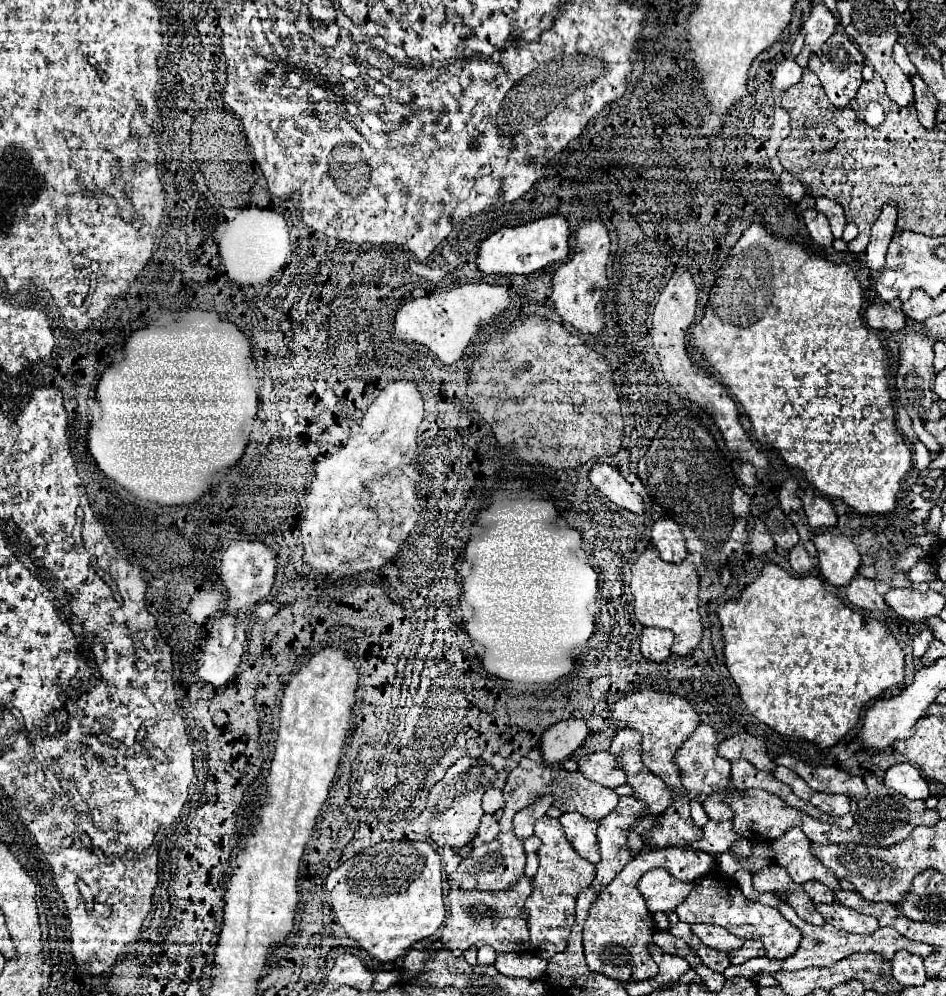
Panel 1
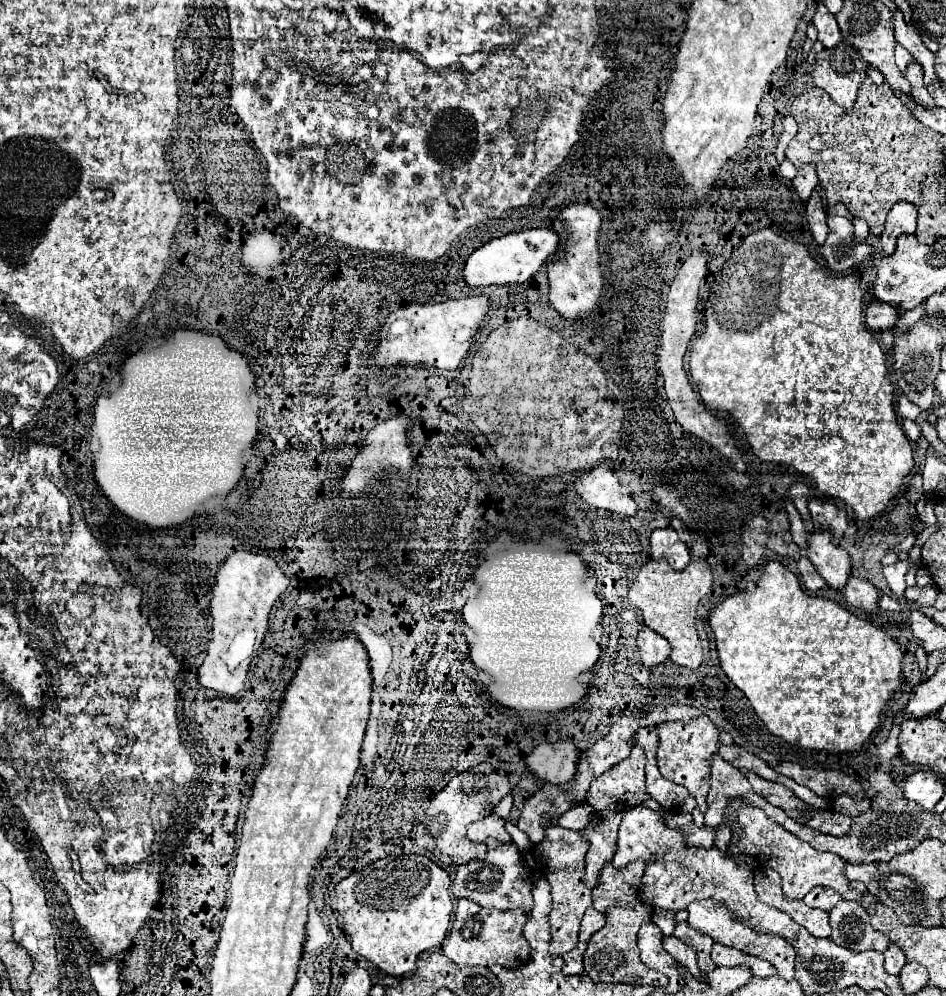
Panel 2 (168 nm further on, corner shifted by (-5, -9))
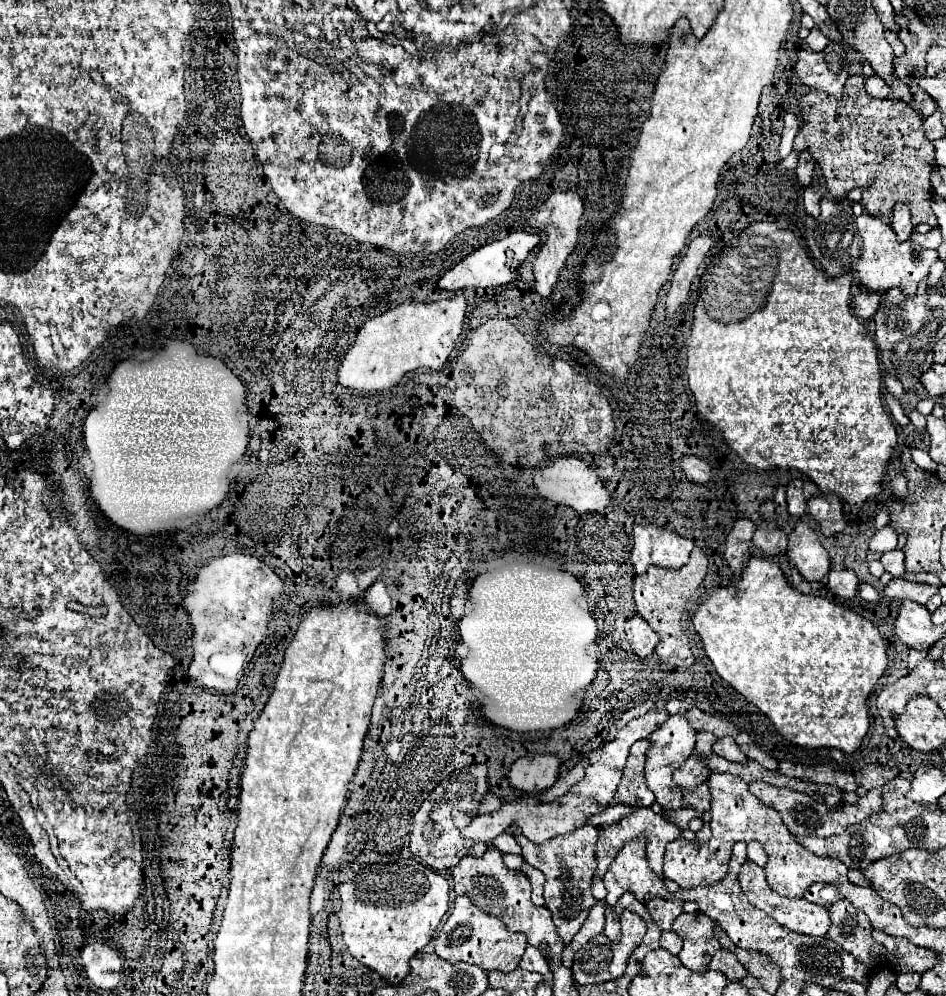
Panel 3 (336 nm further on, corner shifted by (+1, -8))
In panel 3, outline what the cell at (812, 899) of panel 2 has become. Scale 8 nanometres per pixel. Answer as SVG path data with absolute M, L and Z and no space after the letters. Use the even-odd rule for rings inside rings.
M815 883L805 891L803 899L809 899L811 903L819 903L823 907L829 907L831 903L841 899L841 893L835 887L827 885L827 883Z

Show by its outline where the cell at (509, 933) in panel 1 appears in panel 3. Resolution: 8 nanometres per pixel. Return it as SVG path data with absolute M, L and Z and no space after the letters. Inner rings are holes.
M457 897L453 903L453 913L447 917L443 927L439 929L439 935L435 939L435 953L449 961L449 963L473 963L481 969L499 969L499 971L513 971L519 967L519 961L525 953L527 939L521 933L509 931L507 925L489 915L479 911L467 897Z

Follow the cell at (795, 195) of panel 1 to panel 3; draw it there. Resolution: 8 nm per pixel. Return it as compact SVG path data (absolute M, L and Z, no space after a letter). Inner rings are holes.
M801 151L799 153L799 165L797 165L797 179L803 187L807 187L813 179L813 169L815 169L815 163L813 163L813 157L807 153L807 151Z

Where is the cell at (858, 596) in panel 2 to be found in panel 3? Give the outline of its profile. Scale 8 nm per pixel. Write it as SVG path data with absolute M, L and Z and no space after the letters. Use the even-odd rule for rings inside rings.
M831 569L829 573L831 575L827 577L827 587L831 589L833 595L843 597L843 599L853 599L857 595L859 579L853 571L849 571L849 569L843 569L843 571Z

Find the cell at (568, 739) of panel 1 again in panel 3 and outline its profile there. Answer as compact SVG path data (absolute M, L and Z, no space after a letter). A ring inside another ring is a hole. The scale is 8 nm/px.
M551 753L525 755L511 765L509 783L511 787L525 793L541 793L549 789L559 779L559 759Z

